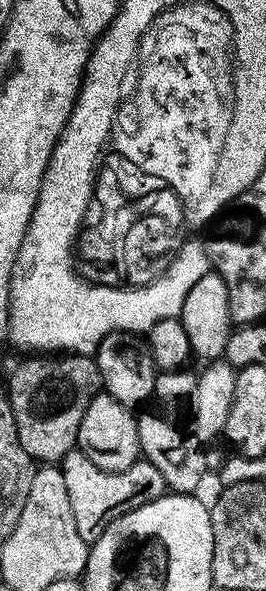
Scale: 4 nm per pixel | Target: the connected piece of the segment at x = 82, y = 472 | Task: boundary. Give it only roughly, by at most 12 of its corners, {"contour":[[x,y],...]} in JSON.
{"contour":[[76,448],[58,468],[77,536],[163,497],[146,460],[105,472]]}

